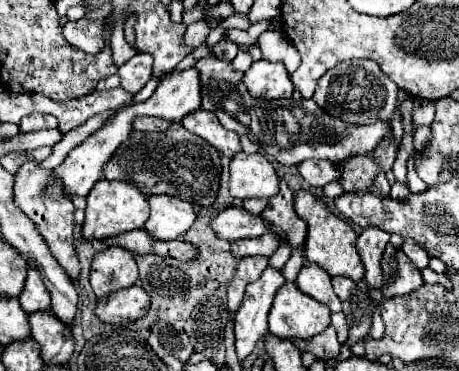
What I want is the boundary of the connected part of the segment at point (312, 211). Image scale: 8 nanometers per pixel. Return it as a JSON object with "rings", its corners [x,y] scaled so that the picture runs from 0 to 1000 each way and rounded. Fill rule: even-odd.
{"rings":[[[651,515],[643,526],[643,569],[669,601],[664,698],[699,714],[721,747],[765,747],[769,757],[786,757],[795,747],[795,720],[773,671],[778,628],[765,617],[765,606],[721,574],[695,536],[686,536],[669,515]]]}

